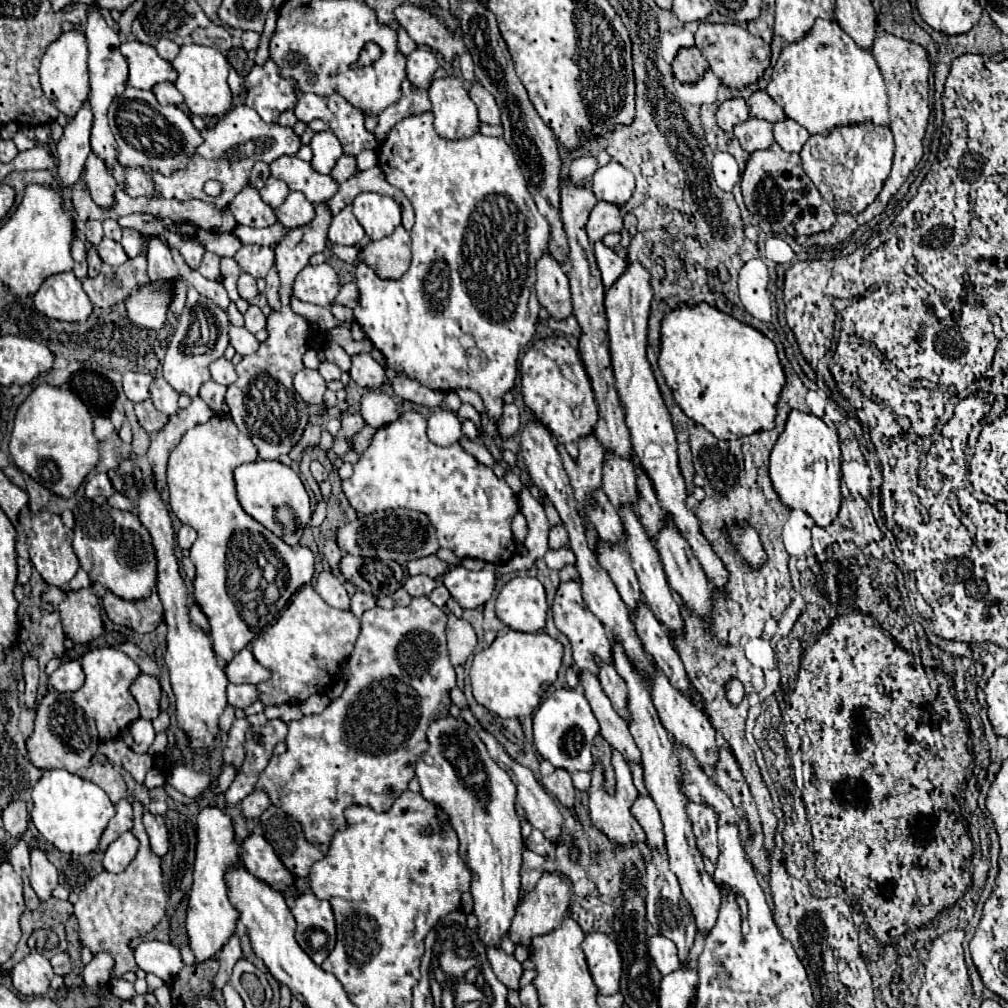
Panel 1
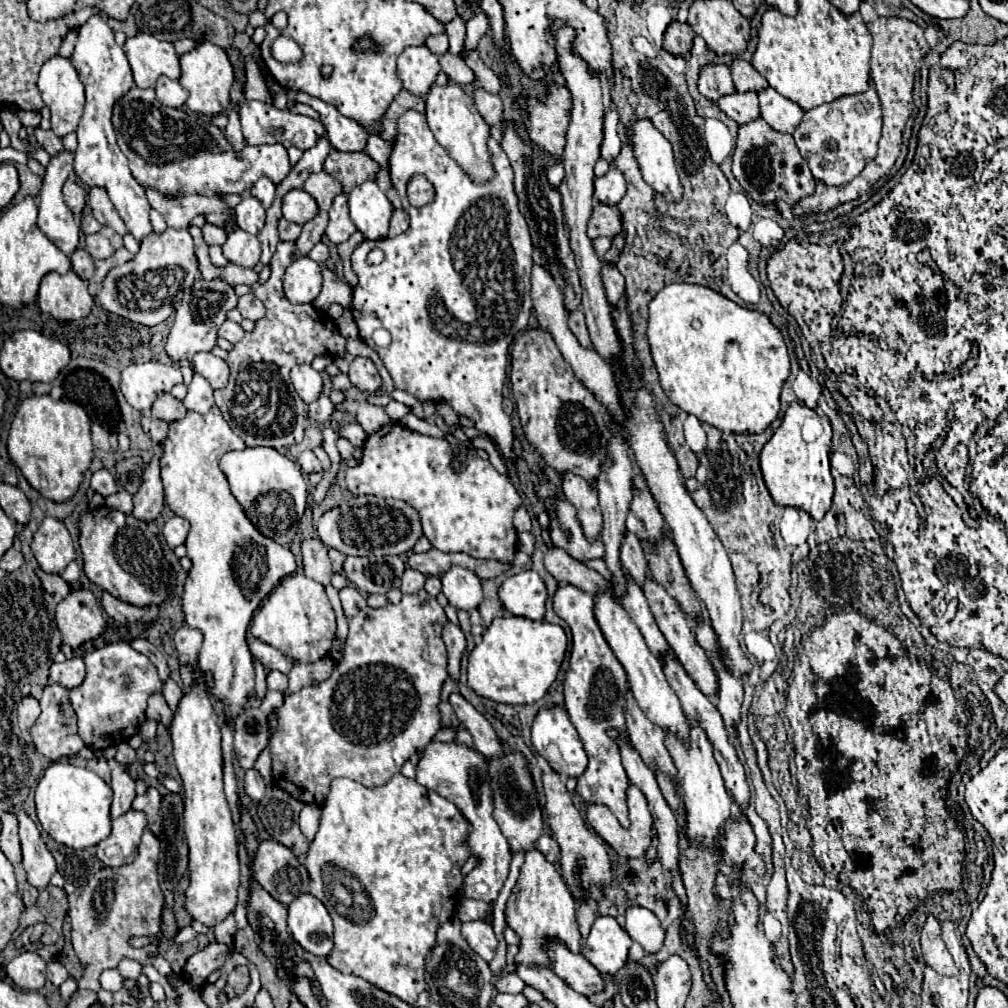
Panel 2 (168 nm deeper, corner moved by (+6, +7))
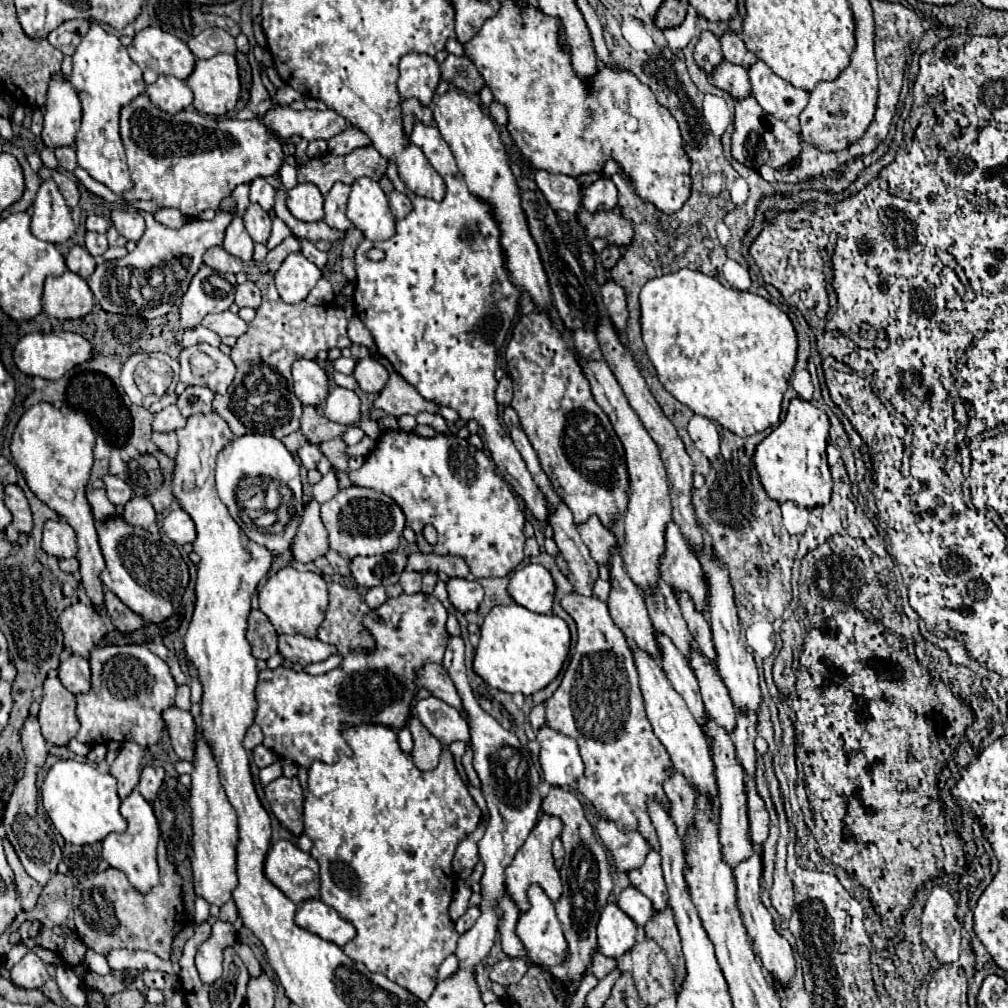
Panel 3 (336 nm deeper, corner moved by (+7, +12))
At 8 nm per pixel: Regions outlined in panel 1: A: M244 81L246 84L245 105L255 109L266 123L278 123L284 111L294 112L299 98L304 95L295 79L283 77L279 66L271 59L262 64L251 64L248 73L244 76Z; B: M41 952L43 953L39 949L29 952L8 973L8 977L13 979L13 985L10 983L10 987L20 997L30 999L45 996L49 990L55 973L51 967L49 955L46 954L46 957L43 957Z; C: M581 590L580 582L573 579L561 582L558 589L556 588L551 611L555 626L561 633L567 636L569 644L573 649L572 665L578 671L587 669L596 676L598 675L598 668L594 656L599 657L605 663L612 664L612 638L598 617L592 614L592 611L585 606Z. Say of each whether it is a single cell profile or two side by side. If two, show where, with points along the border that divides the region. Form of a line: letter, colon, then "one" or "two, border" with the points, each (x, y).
A: one
B: one
C: one

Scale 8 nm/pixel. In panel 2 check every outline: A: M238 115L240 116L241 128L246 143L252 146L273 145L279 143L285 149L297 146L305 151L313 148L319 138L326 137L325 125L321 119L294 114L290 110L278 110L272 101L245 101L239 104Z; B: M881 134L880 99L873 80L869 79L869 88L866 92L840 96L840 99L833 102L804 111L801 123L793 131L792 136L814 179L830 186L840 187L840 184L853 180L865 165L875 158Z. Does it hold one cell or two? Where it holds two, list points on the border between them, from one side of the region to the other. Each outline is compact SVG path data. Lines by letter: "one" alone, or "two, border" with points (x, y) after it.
A: one
B: one

